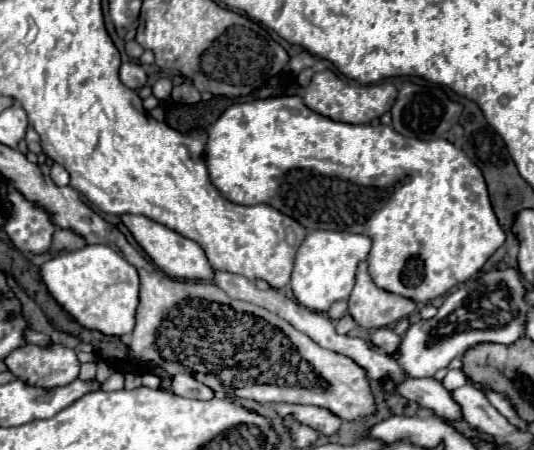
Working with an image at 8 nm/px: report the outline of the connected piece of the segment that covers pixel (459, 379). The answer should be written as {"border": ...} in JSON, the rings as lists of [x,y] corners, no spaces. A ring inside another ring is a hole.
{"border":[[[451,369],[451,371],[447,371],[447,375],[445,375],[445,379],[441,383],[443,383],[443,387],[447,391],[455,391],[455,389],[459,389],[459,387],[463,387],[467,383],[467,377],[463,375],[461,369]]]}

